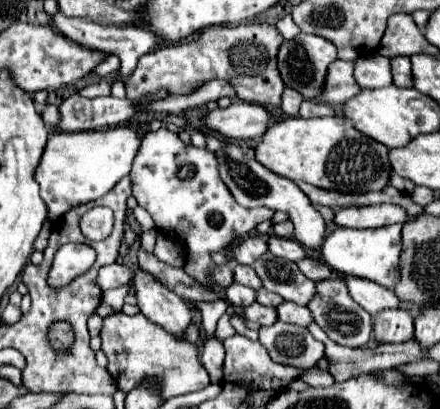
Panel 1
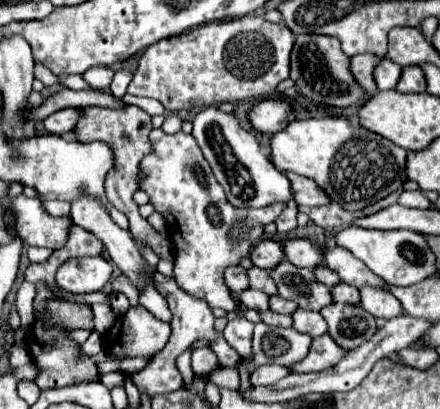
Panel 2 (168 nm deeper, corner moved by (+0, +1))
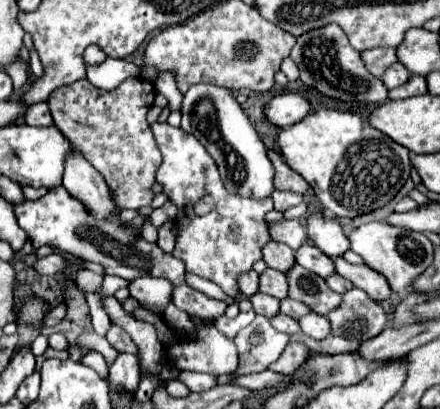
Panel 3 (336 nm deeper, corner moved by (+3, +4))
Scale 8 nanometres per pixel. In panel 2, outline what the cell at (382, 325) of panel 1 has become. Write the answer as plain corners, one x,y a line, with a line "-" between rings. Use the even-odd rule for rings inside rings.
363,284
359,288
359,292
361,292
361,306
367,312
371,312
375,318
389,320
389,318
399,316
399,312
403,312
399,300
393,294
389,294
387,290
383,290
383,288

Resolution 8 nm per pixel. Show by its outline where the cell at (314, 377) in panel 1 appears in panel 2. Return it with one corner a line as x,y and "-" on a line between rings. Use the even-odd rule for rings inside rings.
277,364
263,365
253,371
253,374
249,376
249,382
253,386
269,386
269,384
275,384
277,380
281,380
287,374
289,374
289,370
281,368

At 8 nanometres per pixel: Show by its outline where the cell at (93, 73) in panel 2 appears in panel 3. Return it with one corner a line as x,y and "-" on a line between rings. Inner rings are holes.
90,45
90,47
84,51
84,61
86,61
86,65
100,65
100,63
104,63
104,59
106,59
104,51
102,51
100,47
96,47
96,45

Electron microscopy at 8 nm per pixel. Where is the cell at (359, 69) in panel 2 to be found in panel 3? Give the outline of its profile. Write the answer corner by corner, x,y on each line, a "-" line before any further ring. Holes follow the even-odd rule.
376,47
376,49
368,49
360,53
364,59
364,65
368,67
368,71
376,77
380,77
384,73
386,67
390,67
396,61
396,49
392,47

